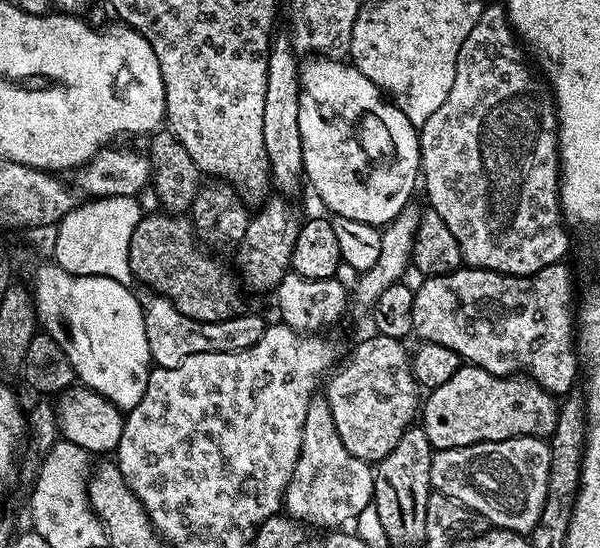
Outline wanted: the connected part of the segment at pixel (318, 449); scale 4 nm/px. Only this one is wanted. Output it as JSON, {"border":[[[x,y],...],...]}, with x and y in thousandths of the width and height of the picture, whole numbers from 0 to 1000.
{"border":[[[542,723],[523,724],[513,737],[513,759],[507,759],[500,869],[480,883],[475,936],[518,962],[570,964],[575,953],[588,954],[607,923],[622,914],[623,858],[618,845],[587,832],[580,818],[573,818],[573,803],[567,803],[560,788],[547,730]]]}

